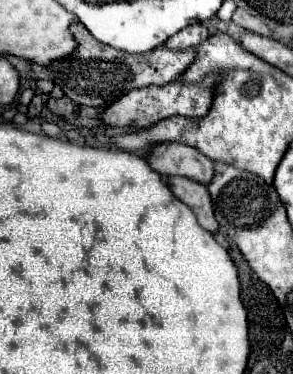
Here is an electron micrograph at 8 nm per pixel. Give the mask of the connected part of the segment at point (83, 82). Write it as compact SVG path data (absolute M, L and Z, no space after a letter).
M74 23L70 29L78 41L76 55L54 63L48 71L52 75L52 81L64 89L66 97L80 105L112 105L126 91L148 85L168 85L170 81L176 81L180 75L184 75L184 71L192 65L192 59L196 59L196 49L172 51L164 45L142 55L132 55L100 43L90 35L90 31L82 23Z

